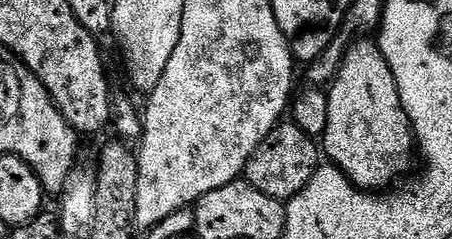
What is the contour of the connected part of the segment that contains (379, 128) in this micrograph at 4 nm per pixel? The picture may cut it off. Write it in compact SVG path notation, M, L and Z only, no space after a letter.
M361 37L345 48L341 67L328 88L323 155L355 186L377 193L392 188L400 175L408 173L413 155L415 159L415 140L386 52L371 40Z

